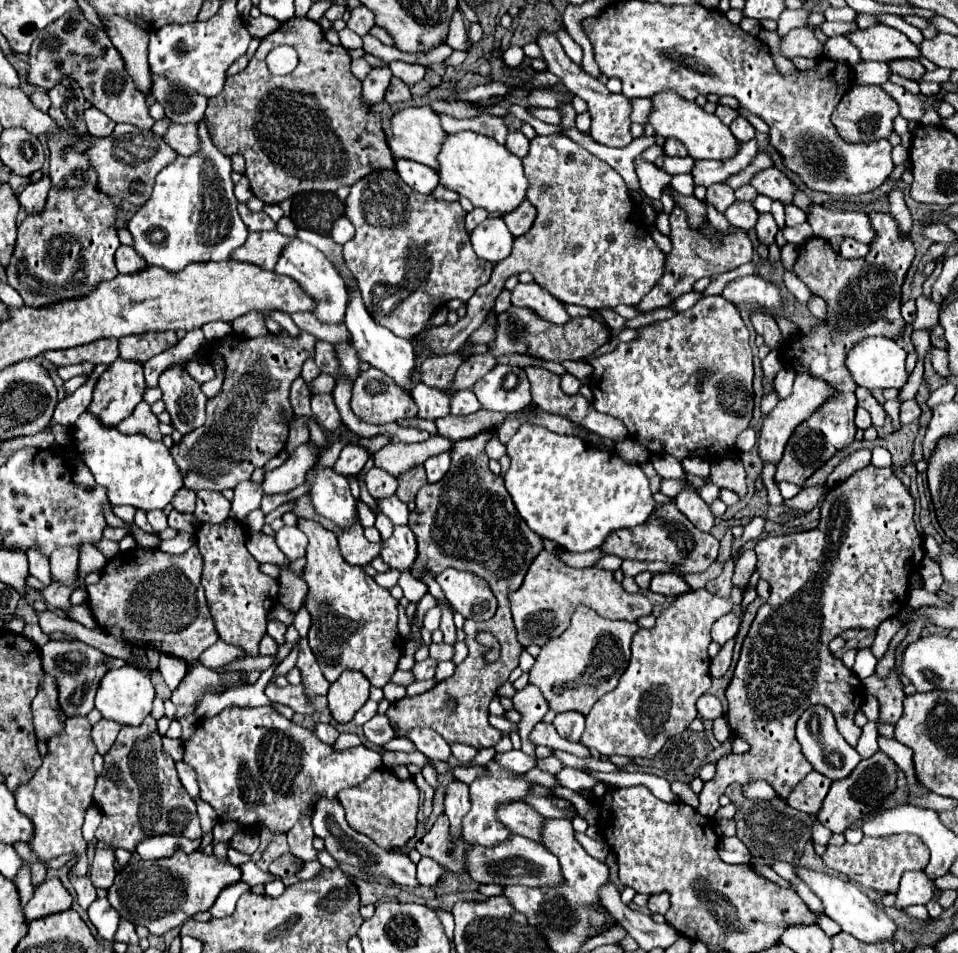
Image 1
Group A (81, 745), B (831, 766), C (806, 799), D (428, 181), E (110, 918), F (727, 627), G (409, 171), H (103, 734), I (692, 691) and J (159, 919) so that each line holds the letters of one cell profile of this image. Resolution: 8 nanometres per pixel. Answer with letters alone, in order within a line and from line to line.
A
B
C
D G
E
F
H
I
J

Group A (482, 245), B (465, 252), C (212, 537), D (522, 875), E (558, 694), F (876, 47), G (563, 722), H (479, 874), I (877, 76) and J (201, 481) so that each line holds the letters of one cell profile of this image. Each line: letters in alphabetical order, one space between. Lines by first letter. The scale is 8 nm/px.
A
B
C
D H
E
F
G
I
J

